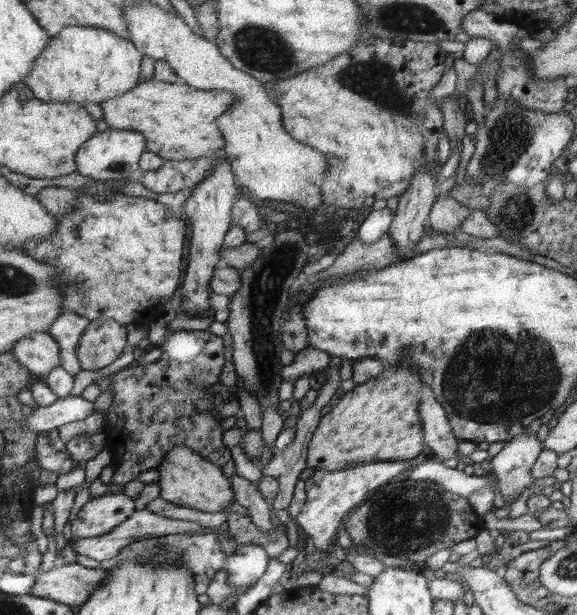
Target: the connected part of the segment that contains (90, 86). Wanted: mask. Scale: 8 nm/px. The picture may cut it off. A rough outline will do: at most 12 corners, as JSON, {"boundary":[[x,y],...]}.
{"boundary":[[106,28],[50,36],[25,79],[45,103],[136,87],[142,53]]}

